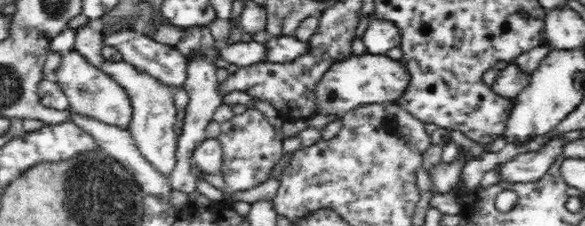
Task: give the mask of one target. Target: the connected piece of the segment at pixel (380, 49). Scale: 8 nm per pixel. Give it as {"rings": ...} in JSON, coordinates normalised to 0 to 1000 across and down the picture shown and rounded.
{"rings":[[[638,88],[626,128],[619,177],[627,235],[636,243],[656,243],[670,208],[685,199],[682,124],[660,88]]]}

